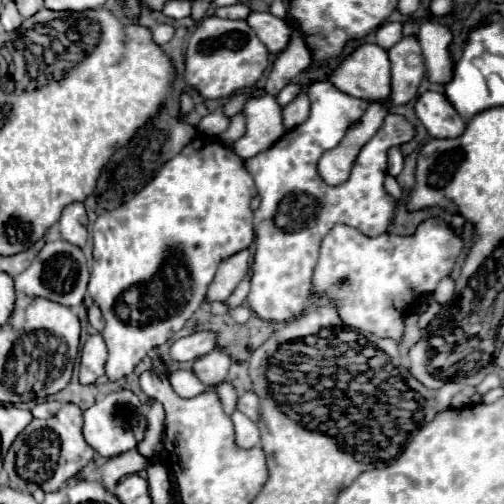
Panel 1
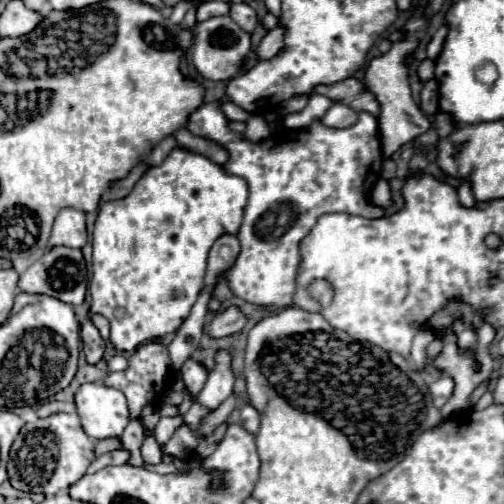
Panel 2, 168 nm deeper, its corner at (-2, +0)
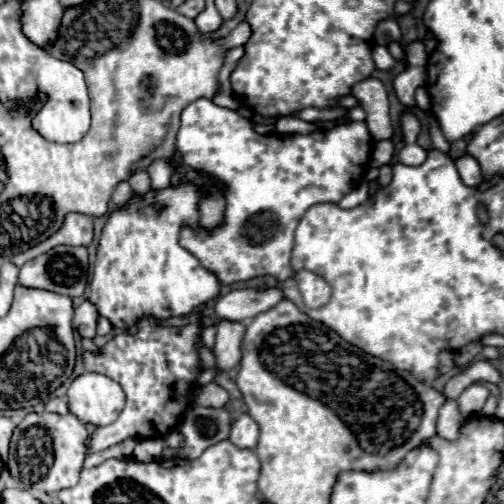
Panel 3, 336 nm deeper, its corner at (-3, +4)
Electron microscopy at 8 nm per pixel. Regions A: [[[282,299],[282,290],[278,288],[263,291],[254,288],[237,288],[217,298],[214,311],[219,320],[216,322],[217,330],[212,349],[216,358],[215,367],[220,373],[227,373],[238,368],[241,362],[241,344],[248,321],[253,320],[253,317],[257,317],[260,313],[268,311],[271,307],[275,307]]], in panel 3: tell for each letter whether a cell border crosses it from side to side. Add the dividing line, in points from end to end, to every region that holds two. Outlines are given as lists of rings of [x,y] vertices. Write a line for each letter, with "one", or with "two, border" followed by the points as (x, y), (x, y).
A: two, border (219, 320), (244, 321), (246, 323)

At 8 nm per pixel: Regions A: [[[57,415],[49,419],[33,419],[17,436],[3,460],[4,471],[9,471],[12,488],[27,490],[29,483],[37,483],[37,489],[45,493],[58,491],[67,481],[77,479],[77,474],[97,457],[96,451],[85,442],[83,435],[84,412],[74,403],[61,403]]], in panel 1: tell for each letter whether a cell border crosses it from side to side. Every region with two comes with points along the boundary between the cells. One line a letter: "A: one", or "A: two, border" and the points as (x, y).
A: one

